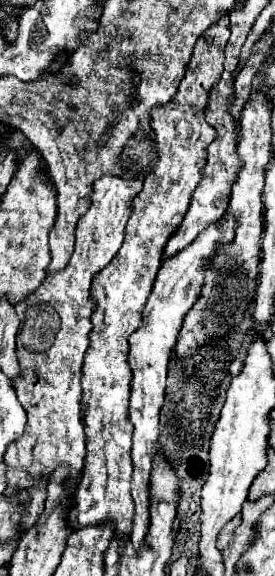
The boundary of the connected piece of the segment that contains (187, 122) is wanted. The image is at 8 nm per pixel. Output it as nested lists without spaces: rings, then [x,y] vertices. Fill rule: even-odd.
[[[222,18],[222,22],[214,22],[214,26],[198,38],[176,96],[166,106],[156,106],[152,110],[150,124],[156,132],[154,142],[158,148],[158,160],[144,180],[144,190],[134,198],[132,216],[126,224],[126,236],[120,252],[94,276],[92,282],[92,298],[96,302],[96,310],[92,314],[94,328],[90,332],[90,348],[86,350],[82,368],[86,462],[70,520],[74,528],[102,524],[106,520],[114,522],[120,550],[124,548],[120,536],[132,532],[134,518],[134,500],[130,496],[132,426],[126,414],[132,378],[128,366],[128,336],[142,324],[142,310],[162,264],[162,250],[190,206],[190,198],[202,180],[206,146],[216,138],[216,130],[204,118],[204,108],[212,86],[220,80],[228,36],[230,28],[226,18]]]

